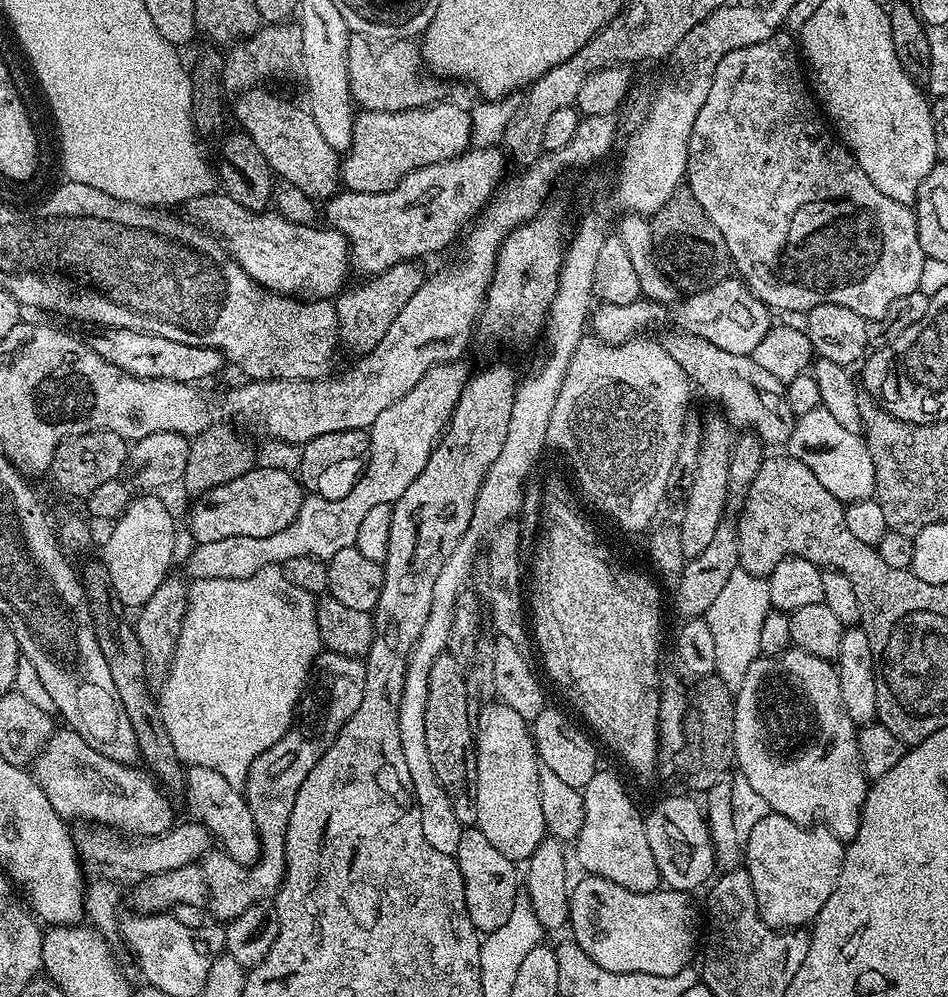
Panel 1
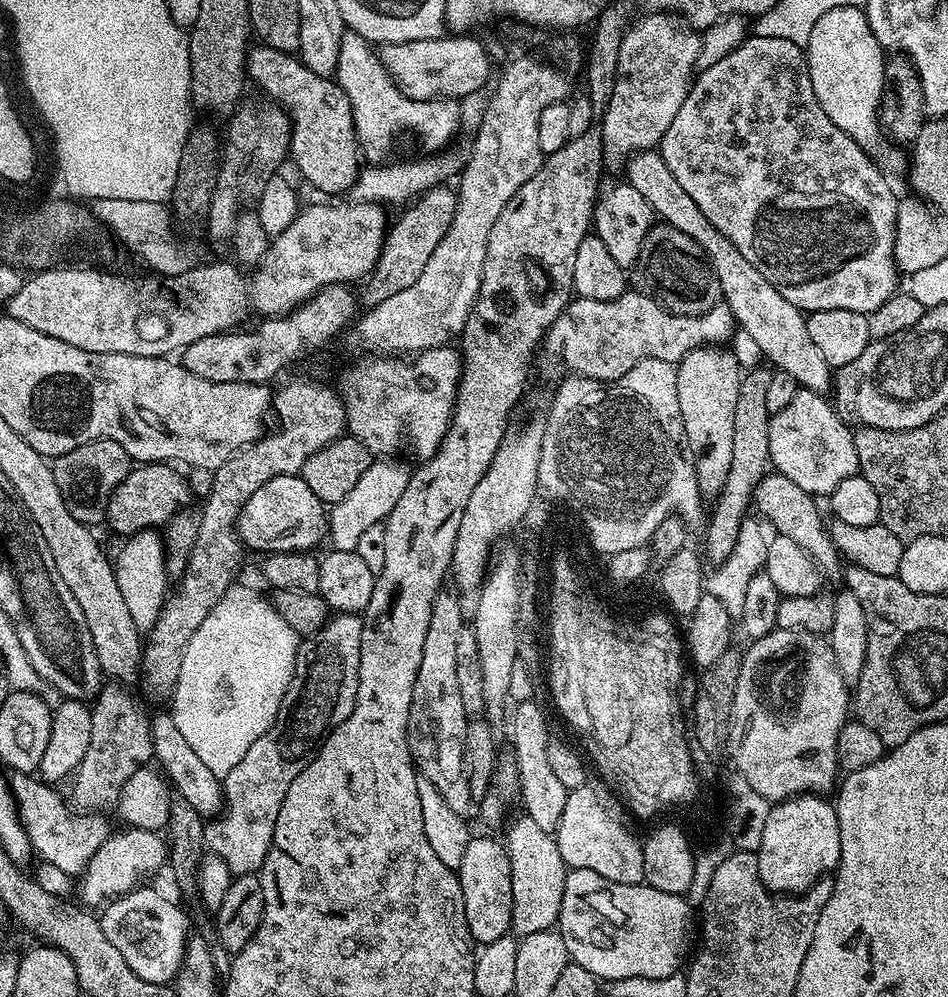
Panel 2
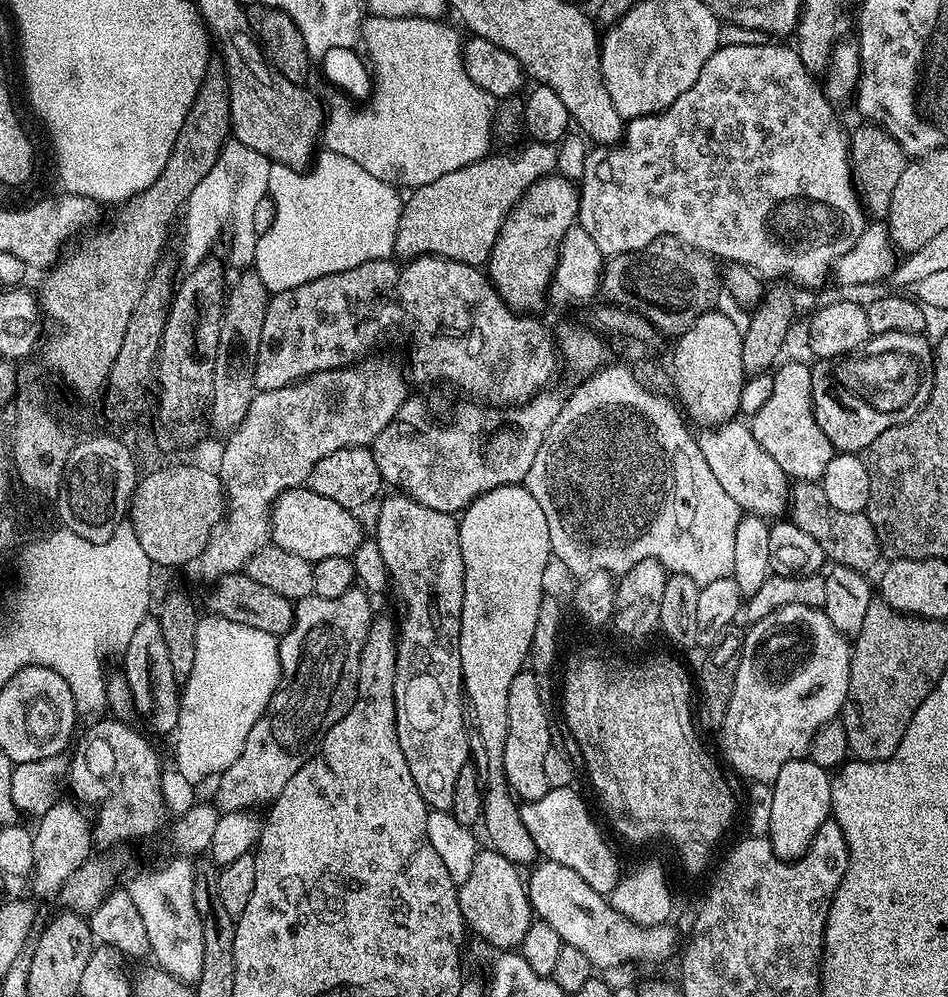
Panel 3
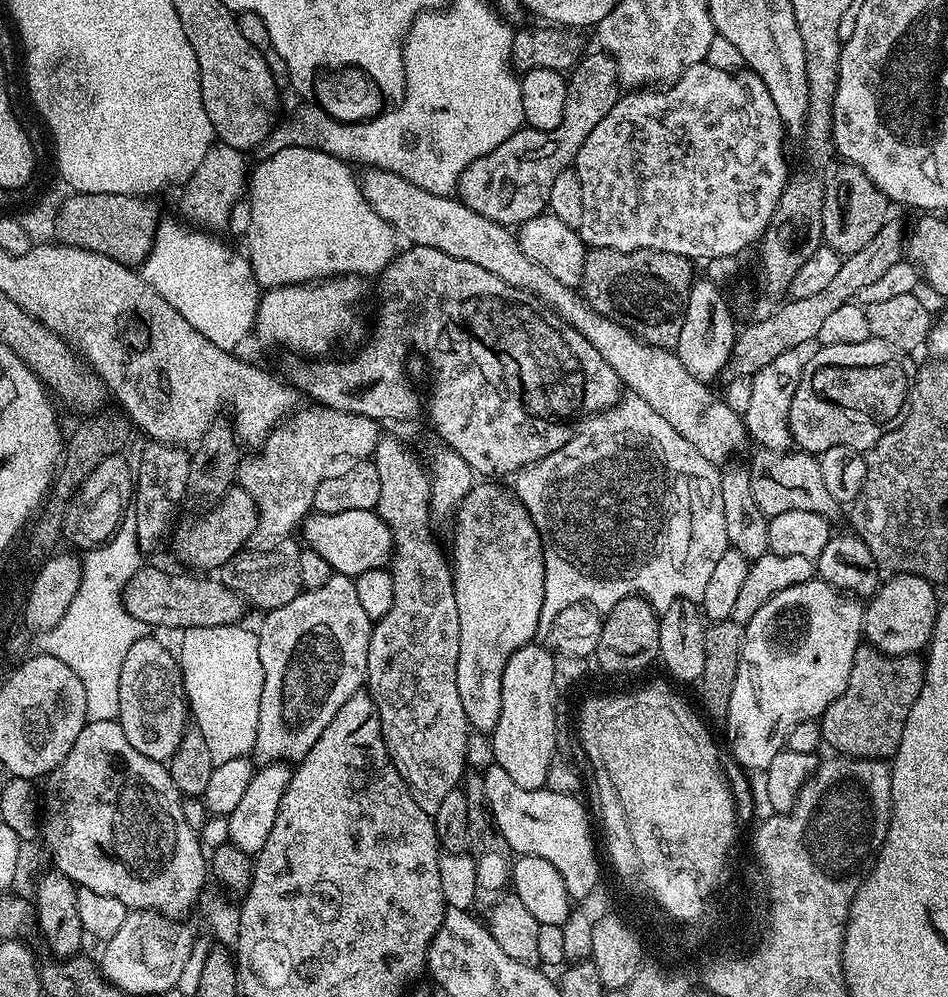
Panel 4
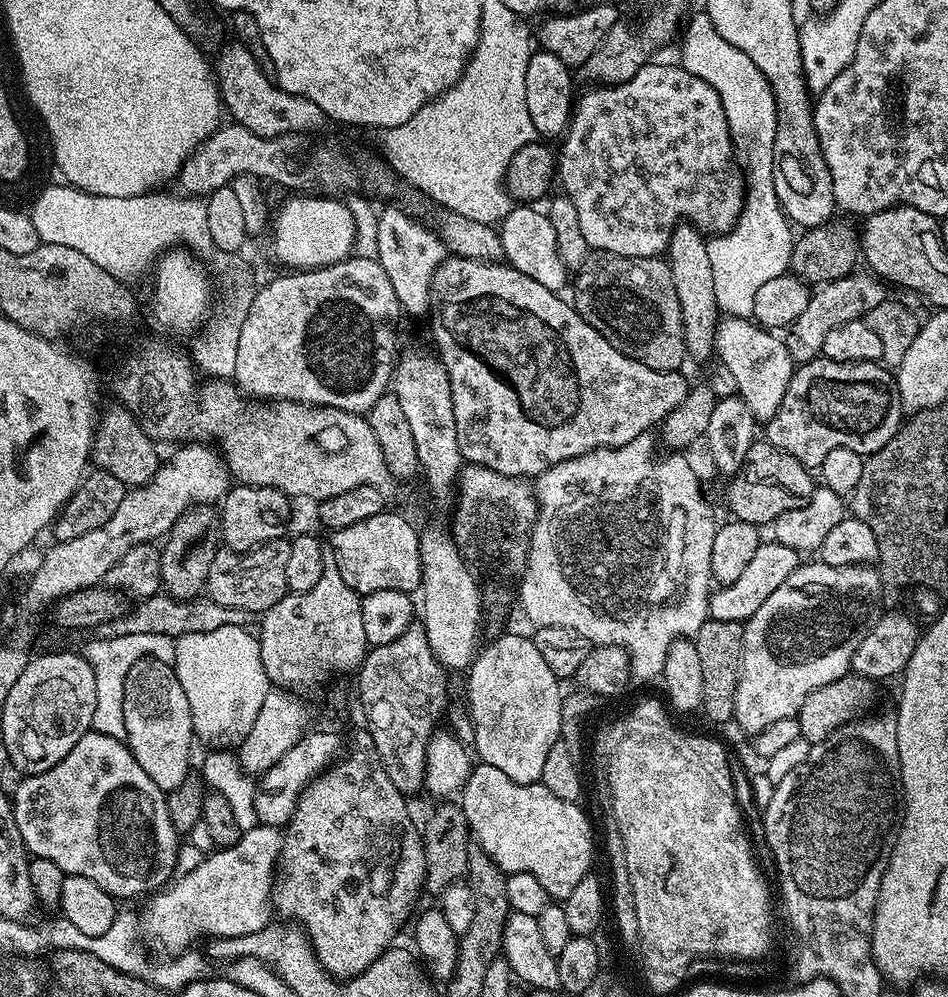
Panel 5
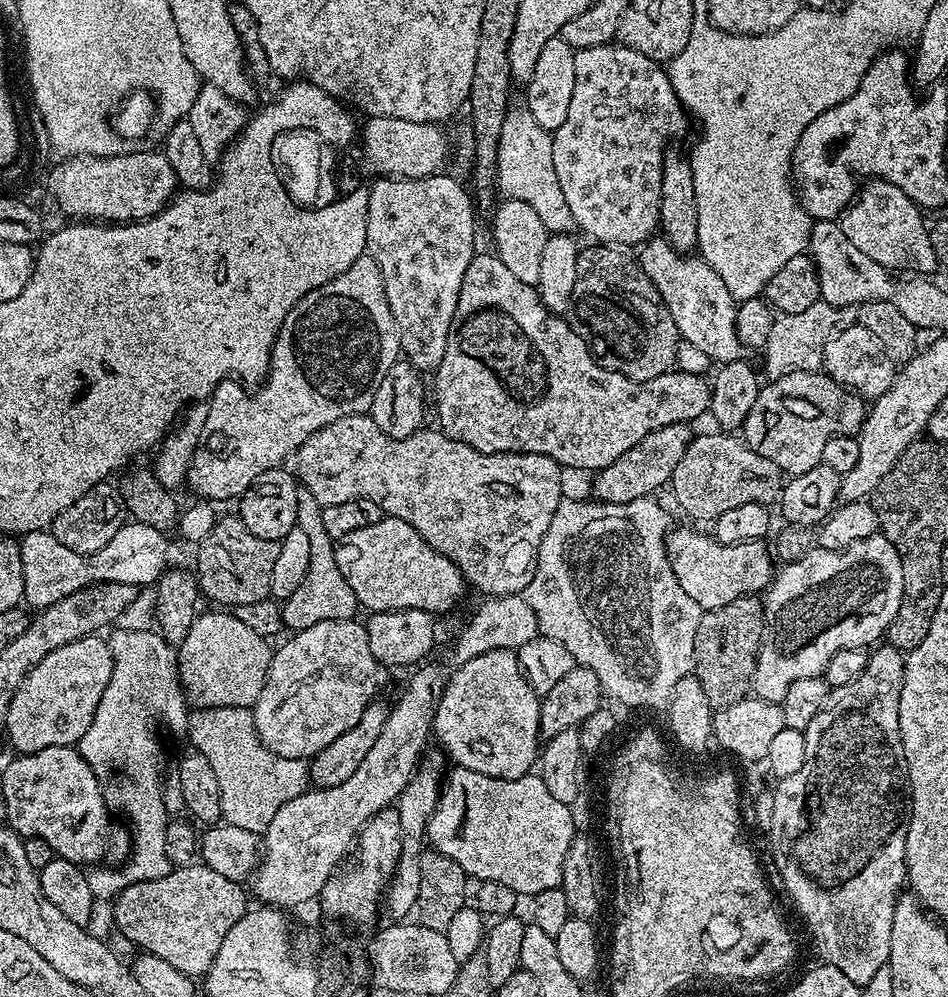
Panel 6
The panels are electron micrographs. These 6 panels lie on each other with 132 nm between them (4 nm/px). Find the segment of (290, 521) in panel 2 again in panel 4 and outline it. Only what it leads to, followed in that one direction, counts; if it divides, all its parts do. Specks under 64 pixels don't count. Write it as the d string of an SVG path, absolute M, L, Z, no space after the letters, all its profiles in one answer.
M342 510L342 514L313 511L302 525L303 532L303 543L322 554L333 573L342 576L366 574L366 570L385 567L392 559L392 531L375 510Z

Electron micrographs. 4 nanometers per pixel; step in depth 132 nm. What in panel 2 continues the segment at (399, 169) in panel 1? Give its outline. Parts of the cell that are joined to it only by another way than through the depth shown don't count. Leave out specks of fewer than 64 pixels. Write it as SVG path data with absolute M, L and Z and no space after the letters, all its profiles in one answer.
M257 43L249 47L246 76L261 88L269 101L287 111L292 120L290 160L320 192L344 192L353 187L362 168L356 143L352 107L335 79L314 74L303 60Z

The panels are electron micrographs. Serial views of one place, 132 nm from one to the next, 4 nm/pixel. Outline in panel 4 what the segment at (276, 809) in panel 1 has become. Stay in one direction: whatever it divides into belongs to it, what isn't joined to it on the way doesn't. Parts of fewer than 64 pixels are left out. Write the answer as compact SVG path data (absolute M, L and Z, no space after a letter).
M334 574L326 586L301 591L294 602L278 606L258 627L258 658L264 667L262 702L258 706L258 730L254 760L257 765L299 762L318 742L322 730L330 726L334 714L346 706L350 697L365 687L368 674L368 647L374 621L362 610L358 590L351 576Z

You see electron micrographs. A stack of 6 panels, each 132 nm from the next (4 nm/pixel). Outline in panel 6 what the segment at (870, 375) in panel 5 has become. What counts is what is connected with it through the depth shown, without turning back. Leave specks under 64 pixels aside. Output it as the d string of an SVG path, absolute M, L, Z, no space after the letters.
M785 372L784 375L765 383L758 394L758 402L746 414L746 422L742 429L742 439L754 454L766 458L779 468L785 477L791 478L798 474L806 474L806 470L814 470L821 464L822 449L832 436L856 436L864 425L866 404L855 392L849 392L840 384L836 384L828 373L818 372Z

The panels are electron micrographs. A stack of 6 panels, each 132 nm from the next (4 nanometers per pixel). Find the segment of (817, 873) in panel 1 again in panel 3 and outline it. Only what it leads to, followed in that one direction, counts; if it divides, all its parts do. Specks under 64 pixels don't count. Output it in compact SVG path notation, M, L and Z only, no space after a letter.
M810 758L791 760L778 770L778 778L771 781L773 802L771 803L770 828L767 838L772 843L776 856L784 860L797 860L814 842L820 827L832 815L832 776L829 769L815 764Z

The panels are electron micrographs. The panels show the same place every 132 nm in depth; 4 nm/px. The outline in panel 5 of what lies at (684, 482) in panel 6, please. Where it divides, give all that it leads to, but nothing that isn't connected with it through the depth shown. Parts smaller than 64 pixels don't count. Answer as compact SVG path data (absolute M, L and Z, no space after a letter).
M757 439L746 450L746 456L738 474L728 484L728 508L738 520L757 526L771 525L786 510L805 504L810 498L814 481L813 473L798 458L775 448L767 439Z

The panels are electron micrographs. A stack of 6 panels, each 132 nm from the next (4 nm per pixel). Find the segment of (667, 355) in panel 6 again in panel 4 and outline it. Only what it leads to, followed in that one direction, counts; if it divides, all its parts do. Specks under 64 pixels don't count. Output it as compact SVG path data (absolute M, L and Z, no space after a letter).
M588 248L584 253L584 269L580 288L588 304L607 320L618 322L626 331L655 348L675 349L682 334L682 322L694 283L693 261L685 256L647 248L637 252L619 252L609 248Z

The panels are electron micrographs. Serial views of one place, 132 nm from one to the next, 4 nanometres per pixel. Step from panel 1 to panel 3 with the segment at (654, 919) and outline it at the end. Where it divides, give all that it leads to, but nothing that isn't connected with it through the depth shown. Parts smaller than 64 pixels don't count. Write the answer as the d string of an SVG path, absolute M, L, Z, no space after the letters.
M541 859L532 870L532 873L527 873L526 883L533 913L550 926L554 926L554 930L558 930L560 939L565 944L578 946L578 950L582 950L582 954L586 954L586 958L590 958L590 962L597 969L616 968L619 964L630 963L631 960L664 960L671 954L672 947L676 944L676 938L678 939L675 927L669 926L667 923L644 927L628 920L622 913L612 908L605 893L586 886L586 882L582 882L579 874L574 874L574 870L570 870L570 866L562 866L562 862Z

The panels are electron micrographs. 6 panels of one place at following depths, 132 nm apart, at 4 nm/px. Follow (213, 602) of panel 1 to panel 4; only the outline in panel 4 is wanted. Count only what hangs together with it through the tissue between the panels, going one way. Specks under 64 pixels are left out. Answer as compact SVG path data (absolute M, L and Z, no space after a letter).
M240 624L185 628L178 649L187 707L195 727L206 738L206 746L210 746L213 765L248 756L256 746L264 667L258 658L259 635L242 629Z

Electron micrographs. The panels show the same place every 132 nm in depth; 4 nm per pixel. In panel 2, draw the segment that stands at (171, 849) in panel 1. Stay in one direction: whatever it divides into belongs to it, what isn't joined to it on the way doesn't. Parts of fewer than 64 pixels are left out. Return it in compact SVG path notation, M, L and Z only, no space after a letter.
M12 772L10 776L12 796L16 800L16 808L25 832L29 836L31 851L41 861L58 866L71 878L76 878L84 871L84 867L98 854L98 848L106 842L110 835L105 817L100 814L81 814L70 807L69 801L64 800L55 792L51 783L26 772Z

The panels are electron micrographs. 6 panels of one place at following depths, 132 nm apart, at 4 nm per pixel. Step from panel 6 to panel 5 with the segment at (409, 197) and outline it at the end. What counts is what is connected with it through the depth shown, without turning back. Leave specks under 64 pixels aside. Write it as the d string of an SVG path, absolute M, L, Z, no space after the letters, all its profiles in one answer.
M380 208L377 218L377 254L382 270L386 270L386 278L390 278L390 286L394 286L394 294L398 298L401 309L412 316L420 316L429 311L432 304L432 279L434 270L446 258L444 241L440 239L435 227L427 228L420 220L415 220L408 212L400 208Z

